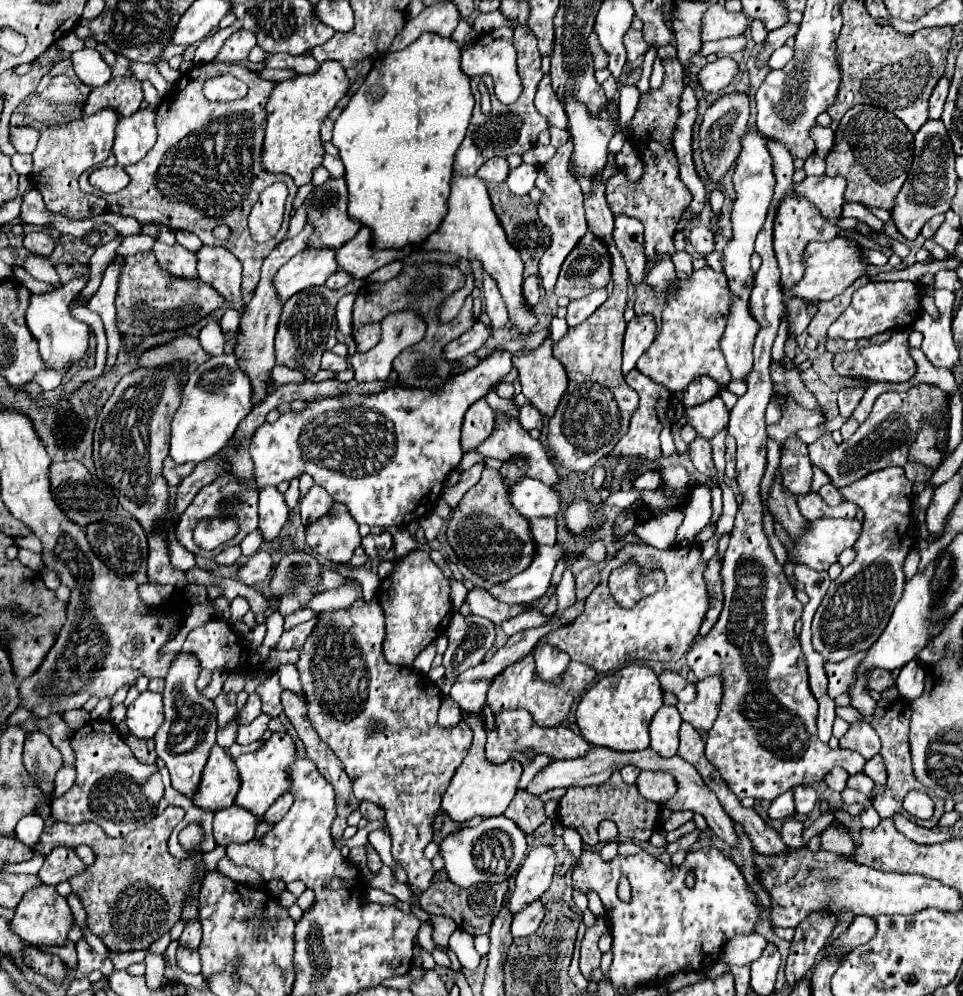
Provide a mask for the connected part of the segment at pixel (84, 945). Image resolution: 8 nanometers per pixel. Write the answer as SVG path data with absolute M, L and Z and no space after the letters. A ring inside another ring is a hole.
M84 937L76 943L76 951L78 966L75 979L87 978L89 973L94 970L99 970L104 976L108 976L113 972L114 965L112 961L92 951Z

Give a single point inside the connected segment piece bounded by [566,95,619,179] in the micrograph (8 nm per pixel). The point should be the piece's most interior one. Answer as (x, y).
(590, 136)

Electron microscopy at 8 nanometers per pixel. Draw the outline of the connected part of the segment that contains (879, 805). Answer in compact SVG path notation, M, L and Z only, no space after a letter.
M898 699L898 701L894 701L894 703L886 709L886 713L884 713L882 717L874 717L874 719L870 721L872 729L878 733L878 737L880 737L880 741L882 741L880 755L882 755L882 759L884 759L884 765L886 765L886 771L888 771L886 791L884 791L882 795L874 797L872 805L874 805L874 809L878 811L878 815L880 815L882 819L884 819L884 817L892 817L894 813L902 813L904 817L916 819L916 823L920 823L922 827L936 827L936 825L938 825L938 819L940 819L942 813L944 813L944 801L942 801L942 799L932 797L932 801L934 801L934 815L932 815L930 819L926 819L926 821L922 821L922 819L910 815L910 813L902 807L902 799L906 797L908 791L912 791L912 789L924 791L924 785L922 785L920 781L916 781L916 777L914 777L914 773L912 773L912 763L910 763L910 747L908 747L908 723L910 723L910 713L912 713L912 711L910 711L908 701L906 701L906 699Z

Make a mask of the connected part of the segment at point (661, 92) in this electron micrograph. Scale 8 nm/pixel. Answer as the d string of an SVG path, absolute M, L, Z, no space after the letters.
M664 59L664 67L666 73L660 89L648 89L646 93L642 93L636 113L630 119L630 129L636 133L632 137L632 143L642 157L644 173L638 181L630 181L622 169L614 173L608 181L606 199L614 215L628 215L644 225L644 251L648 261L654 263L660 255L669 253L678 278L686 279L694 270L692 258L685 251L676 251L672 243L682 211L692 201L692 193L688 191L688 187L684 187L684 183L680 183L676 153L672 151L672 131L676 129L676 119L680 117L678 105L684 89L684 71L678 59Z

